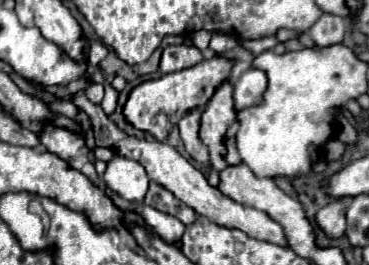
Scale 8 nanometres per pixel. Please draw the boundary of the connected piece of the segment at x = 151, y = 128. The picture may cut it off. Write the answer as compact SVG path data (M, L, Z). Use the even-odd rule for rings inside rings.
M215 56L215 58L207 58L207 60L199 62L193 68L185 68L185 70L165 74L155 80L147 80L147 82L139 84L137 88L133 88L133 92L129 94L129 100L123 108L123 114L135 128L149 132L157 140L165 140L169 130L189 110L205 106L213 98L213 92L231 78L233 66L235 66L235 60L229 60L225 56Z

